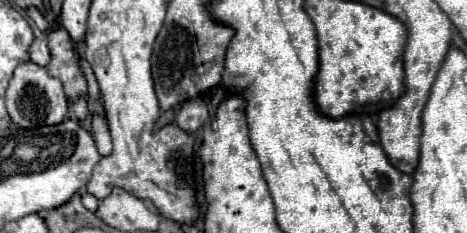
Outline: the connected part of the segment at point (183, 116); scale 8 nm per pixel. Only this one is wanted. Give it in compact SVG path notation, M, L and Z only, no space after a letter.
M202 99L186 101L180 109L180 113L176 115L178 127L184 129L186 133L194 133L196 129L200 129L206 119L208 119L208 107Z

